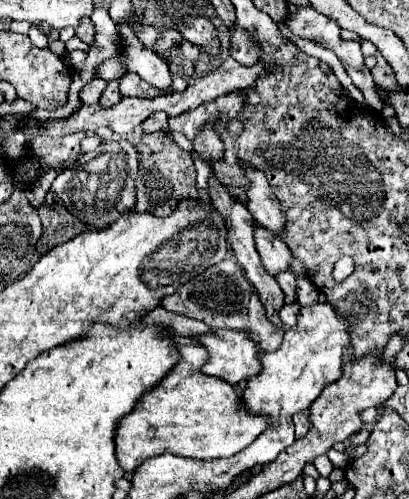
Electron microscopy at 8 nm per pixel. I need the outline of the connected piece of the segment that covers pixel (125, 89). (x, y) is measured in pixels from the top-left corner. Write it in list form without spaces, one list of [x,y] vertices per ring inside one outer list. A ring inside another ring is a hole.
[[[126,72],[120,80],[120,94],[122,96],[138,96],[138,98],[156,98],[156,96],[166,96],[168,92],[156,92],[152,86],[148,88],[146,80],[140,80],[140,76],[136,76],[134,72]]]

